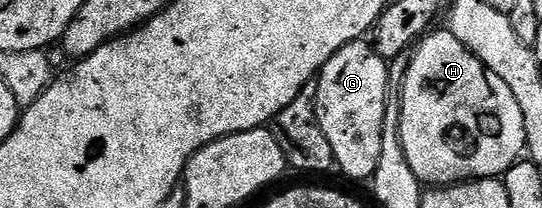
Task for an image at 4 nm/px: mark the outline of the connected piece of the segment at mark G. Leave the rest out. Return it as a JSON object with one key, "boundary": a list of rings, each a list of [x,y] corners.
{"boundary":[[[364,39],[352,40],[322,66],[315,80],[317,86],[317,125],[327,134],[331,142],[336,167],[341,168],[345,176],[353,180],[368,181],[379,166],[379,150],[383,150],[383,122],[385,121],[385,103],[389,101],[389,65],[373,48],[372,43]]]}

